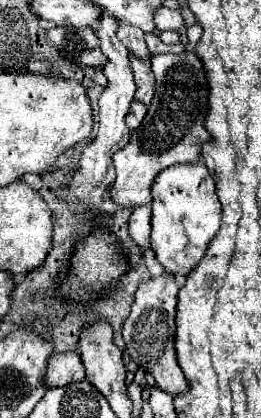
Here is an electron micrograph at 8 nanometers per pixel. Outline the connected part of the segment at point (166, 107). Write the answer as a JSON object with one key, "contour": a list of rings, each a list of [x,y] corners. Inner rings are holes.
{"contour":[[[158,54],[152,56],[150,62],[156,76],[156,92],[148,106],[148,114],[140,126],[140,132],[132,132],[128,146],[112,156],[116,180],[110,196],[122,206],[150,204],[150,190],[156,176],[174,164],[196,164],[202,154],[202,144],[210,142],[210,134],[204,126],[208,116],[208,80],[198,54]]]}

